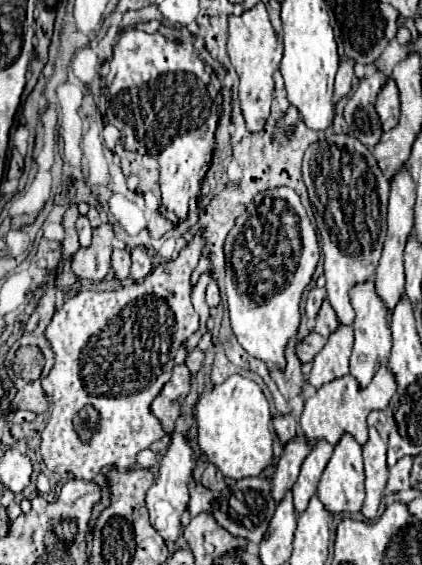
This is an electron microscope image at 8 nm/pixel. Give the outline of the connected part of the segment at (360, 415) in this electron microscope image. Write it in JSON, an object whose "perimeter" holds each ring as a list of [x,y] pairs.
{"perimeter":[[[387,366],[379,368],[379,372],[373,376],[373,380],[369,382],[367,388],[359,388],[351,374],[321,386],[317,390],[317,394],[313,394],[311,398],[305,400],[305,410],[299,420],[299,428],[301,428],[303,438],[307,438],[307,444],[311,444],[311,446],[315,442],[319,442],[319,438],[329,442],[331,446],[337,446],[339,438],[343,438],[343,434],[351,434],[363,446],[367,442],[365,420],[367,420],[369,412],[385,410],[391,396],[395,394],[395,388],[397,388],[397,384],[395,384],[391,372],[387,370]]]}

